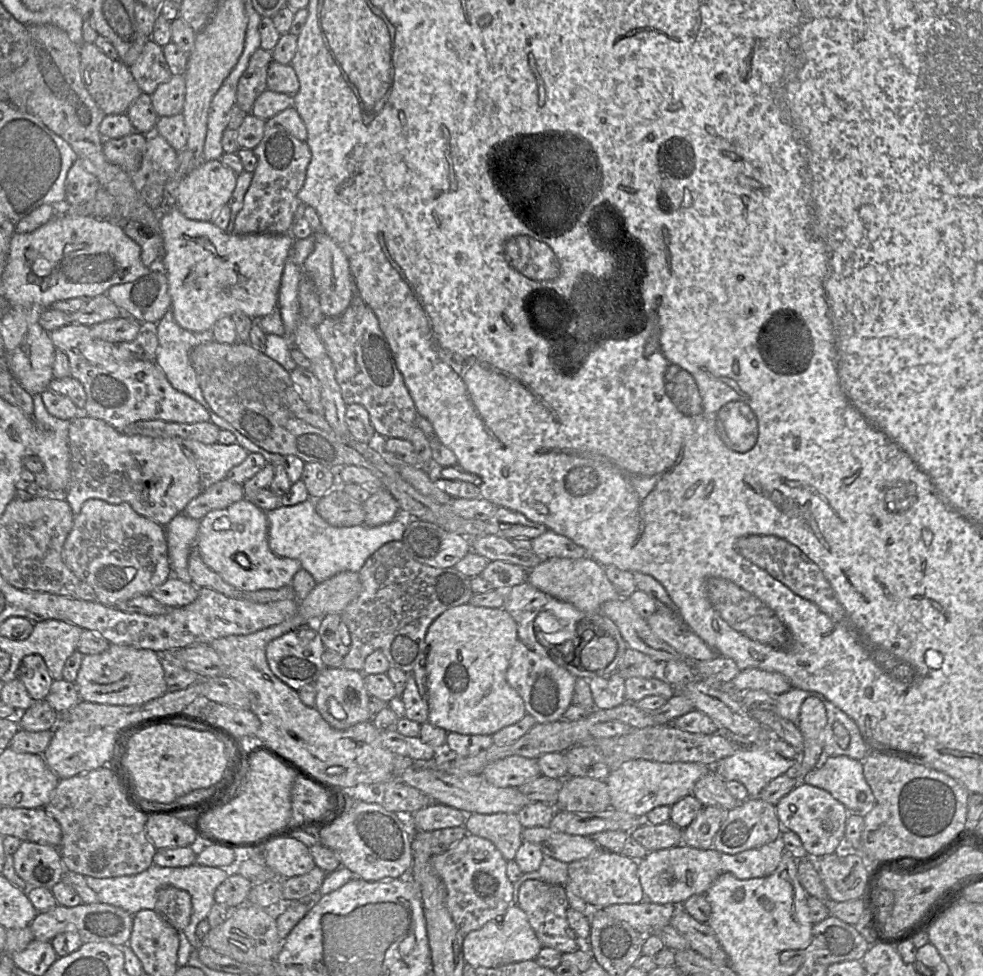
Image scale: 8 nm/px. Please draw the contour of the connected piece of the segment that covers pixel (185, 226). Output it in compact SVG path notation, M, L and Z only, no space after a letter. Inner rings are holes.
M175 206L160 213L162 257L158 264L166 274L171 310L179 326L193 332L213 328L222 317L243 313L254 320L270 314L278 304L278 290L284 265L295 238L291 234L235 234L221 230L212 221L191 220Z

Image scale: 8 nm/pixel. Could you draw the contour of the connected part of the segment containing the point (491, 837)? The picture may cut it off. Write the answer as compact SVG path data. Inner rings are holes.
M470 813L463 826L467 833L492 842L506 861L515 858L523 842L524 828L516 813Z

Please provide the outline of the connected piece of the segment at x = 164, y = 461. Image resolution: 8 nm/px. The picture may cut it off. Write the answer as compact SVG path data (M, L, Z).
M83 413L71 420L68 441L71 469L69 484L63 497L74 515L80 513L86 501L99 499L111 504L129 504L136 513L164 528L176 515L184 512L192 499L214 483L226 479L228 471L241 464L249 454L238 443L204 444L180 437L125 435L105 421L88 417Z

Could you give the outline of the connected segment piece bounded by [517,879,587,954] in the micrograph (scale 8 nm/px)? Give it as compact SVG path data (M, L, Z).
M529 879L520 887L517 905L525 912L542 947L553 948L562 954L587 948L569 927L566 912L570 906L563 885L550 884L541 879Z

